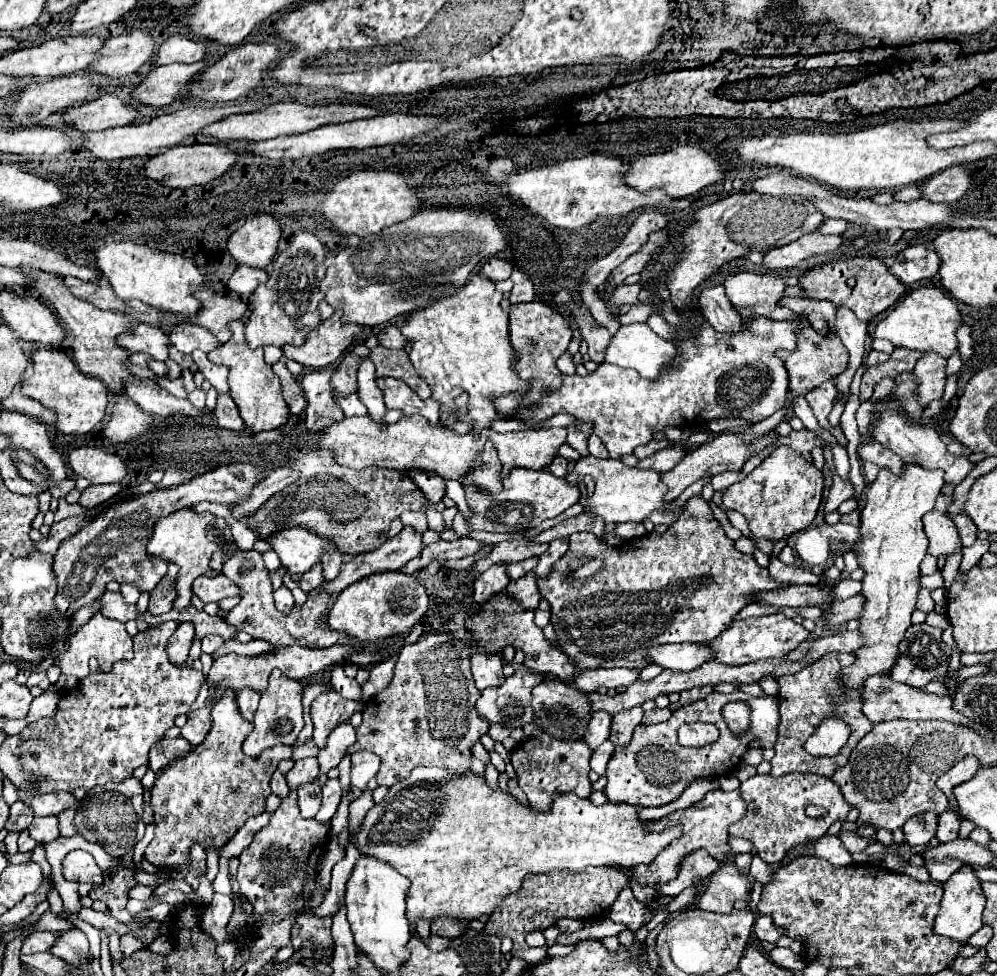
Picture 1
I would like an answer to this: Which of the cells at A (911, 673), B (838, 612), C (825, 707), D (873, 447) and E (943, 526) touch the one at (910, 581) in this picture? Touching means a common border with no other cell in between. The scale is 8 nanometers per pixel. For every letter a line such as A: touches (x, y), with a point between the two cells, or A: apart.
A: touches (898, 648)
B: touches (863, 606)
C: touches (843, 675)
D: touches (891, 470)
E: touches (923, 529)

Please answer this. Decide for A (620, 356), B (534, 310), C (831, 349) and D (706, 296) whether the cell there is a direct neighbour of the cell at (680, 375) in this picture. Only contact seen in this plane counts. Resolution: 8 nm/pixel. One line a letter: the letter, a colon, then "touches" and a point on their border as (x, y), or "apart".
A: touches (636, 369)
B: touches (541, 398)
C: touches (789, 351)
D: touches (712, 326)

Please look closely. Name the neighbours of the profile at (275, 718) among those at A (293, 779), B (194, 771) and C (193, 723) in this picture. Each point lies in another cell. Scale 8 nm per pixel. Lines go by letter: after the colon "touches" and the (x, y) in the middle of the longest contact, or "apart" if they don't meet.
A: apart
B: touches (263, 750)
C: apart

